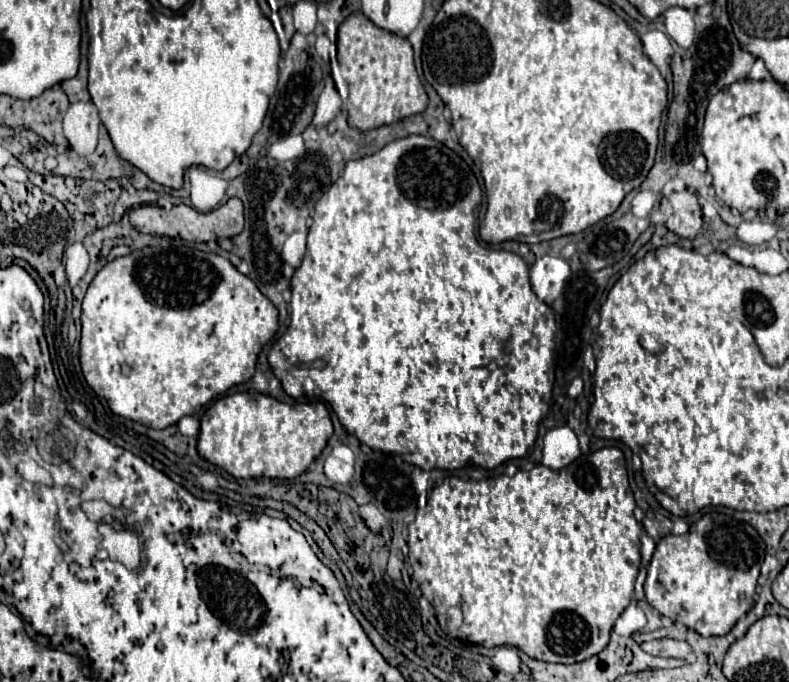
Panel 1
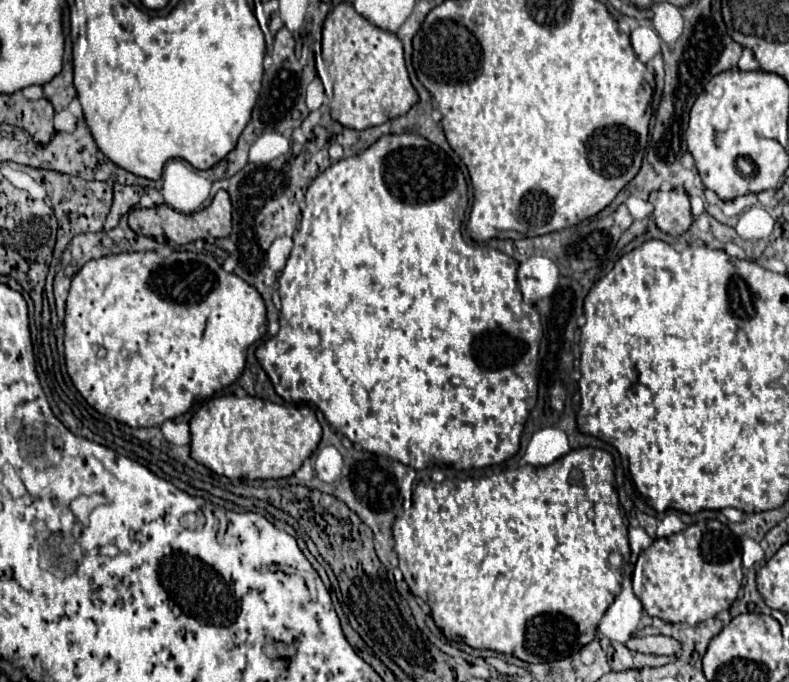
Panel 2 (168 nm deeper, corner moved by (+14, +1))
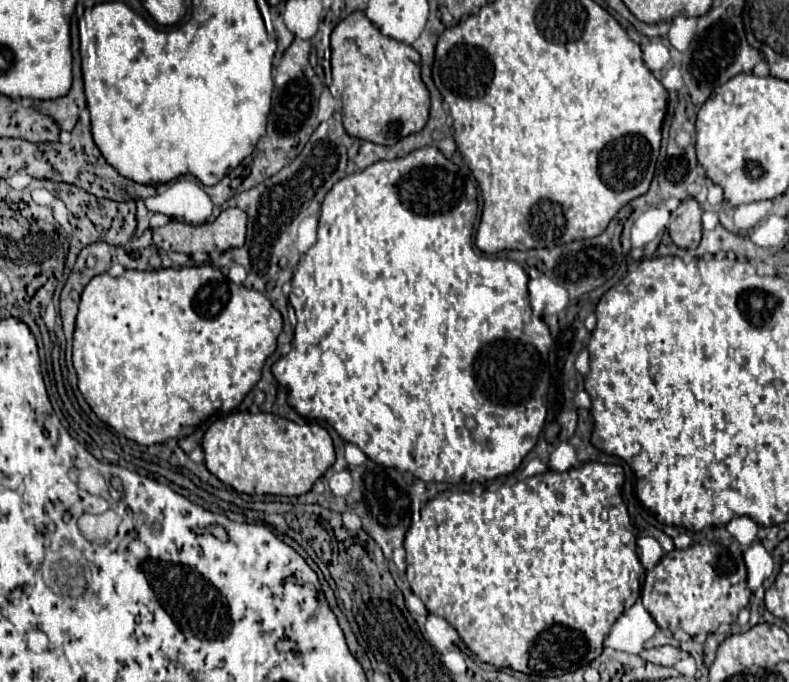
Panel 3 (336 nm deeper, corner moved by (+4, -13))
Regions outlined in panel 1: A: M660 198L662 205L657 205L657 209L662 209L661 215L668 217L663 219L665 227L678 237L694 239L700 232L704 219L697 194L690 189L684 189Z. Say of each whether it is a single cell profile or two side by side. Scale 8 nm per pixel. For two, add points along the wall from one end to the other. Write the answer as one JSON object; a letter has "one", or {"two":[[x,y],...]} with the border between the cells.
{"A":"one"}

